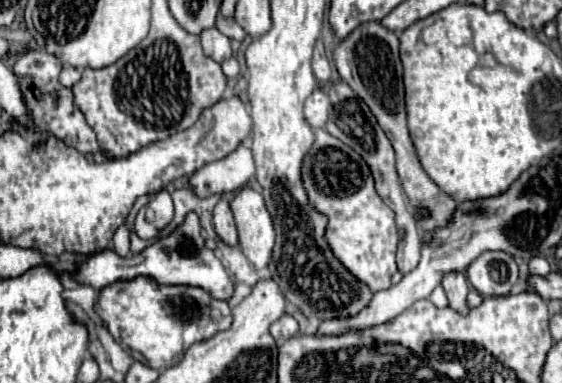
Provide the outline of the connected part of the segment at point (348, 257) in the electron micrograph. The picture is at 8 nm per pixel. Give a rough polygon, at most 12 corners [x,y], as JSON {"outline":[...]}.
{"outline":[[326,129],[302,163],[340,263],[374,293],[398,225],[366,161]]}

